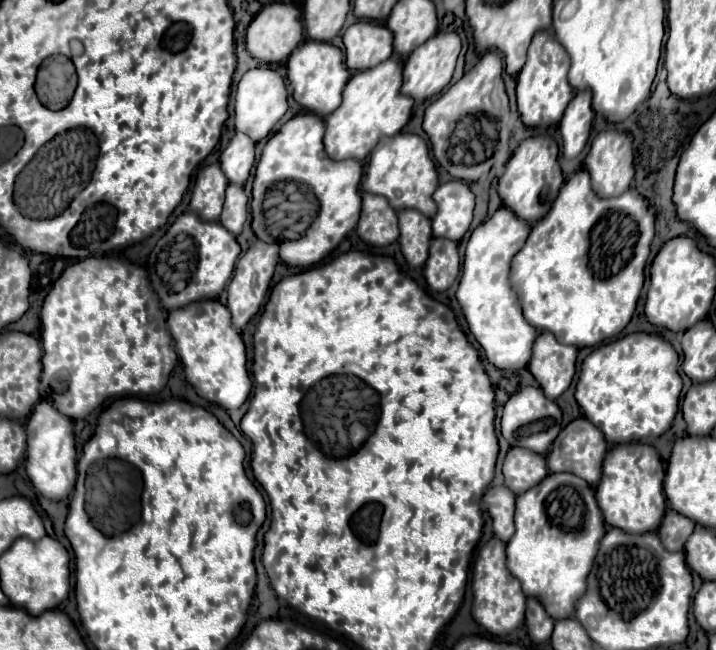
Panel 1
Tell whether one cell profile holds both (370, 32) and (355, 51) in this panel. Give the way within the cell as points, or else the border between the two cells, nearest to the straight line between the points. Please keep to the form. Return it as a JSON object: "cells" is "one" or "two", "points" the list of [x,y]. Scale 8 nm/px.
{"cells":"one","points":[[361,47]]}

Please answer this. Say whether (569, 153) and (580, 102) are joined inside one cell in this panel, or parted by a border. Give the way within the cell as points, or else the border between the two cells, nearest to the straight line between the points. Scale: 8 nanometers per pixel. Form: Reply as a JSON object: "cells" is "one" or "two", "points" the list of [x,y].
{"cells":"one","points":[[569,132]]}

